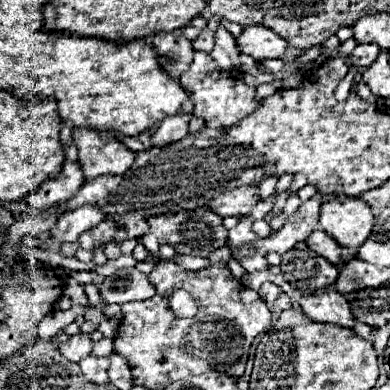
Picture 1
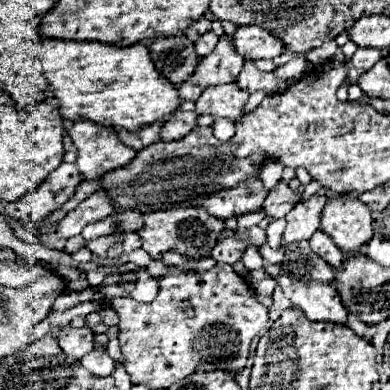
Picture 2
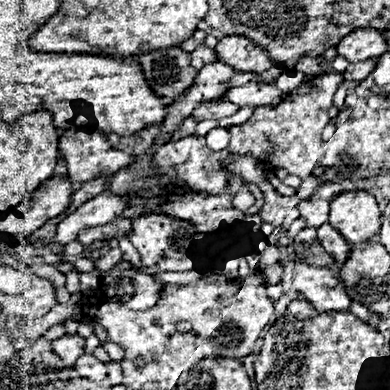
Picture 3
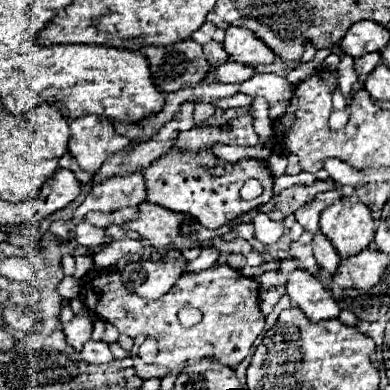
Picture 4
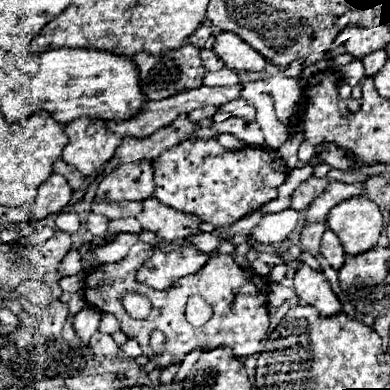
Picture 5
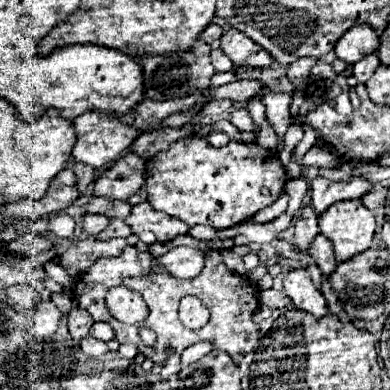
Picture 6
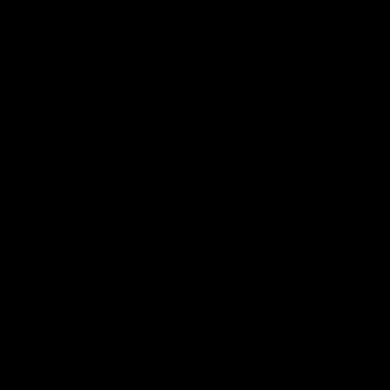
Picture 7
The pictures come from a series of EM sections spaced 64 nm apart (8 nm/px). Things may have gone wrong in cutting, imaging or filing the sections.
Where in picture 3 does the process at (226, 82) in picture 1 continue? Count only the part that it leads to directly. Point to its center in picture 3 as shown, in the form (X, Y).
(219, 109)

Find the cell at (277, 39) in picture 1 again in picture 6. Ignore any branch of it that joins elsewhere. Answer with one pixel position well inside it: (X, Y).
(236, 46)

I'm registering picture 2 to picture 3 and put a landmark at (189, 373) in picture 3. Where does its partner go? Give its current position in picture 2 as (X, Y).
(182, 383)

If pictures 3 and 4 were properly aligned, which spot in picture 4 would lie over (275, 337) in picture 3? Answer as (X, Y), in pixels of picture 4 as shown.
(268, 347)

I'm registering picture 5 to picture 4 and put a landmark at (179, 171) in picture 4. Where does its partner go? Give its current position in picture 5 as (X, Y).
(187, 167)

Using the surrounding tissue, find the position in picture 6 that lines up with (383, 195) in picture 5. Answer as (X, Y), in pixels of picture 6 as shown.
(375, 199)

